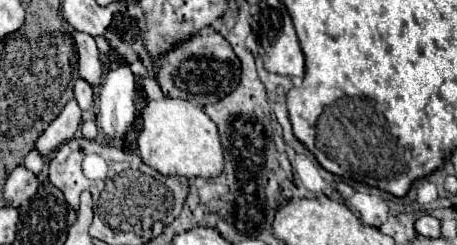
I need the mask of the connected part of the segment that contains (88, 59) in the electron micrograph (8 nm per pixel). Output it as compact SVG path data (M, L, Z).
M73 31L71 37L73 37L73 41L77 45L77 53L79 53L79 75L85 81L89 81L93 87L99 85L103 67L99 63L99 49L95 45L95 39L81 31Z

